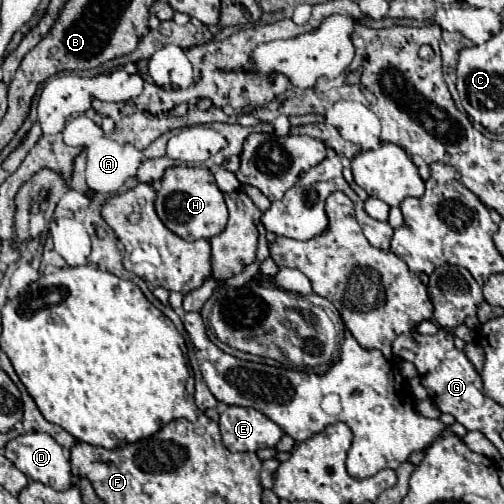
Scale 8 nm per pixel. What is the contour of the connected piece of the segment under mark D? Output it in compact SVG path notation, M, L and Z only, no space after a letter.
M26 432L6 444L4 456L8 460L12 460L14 466L18 470L22 470L28 478L42 482L46 486L52 486L54 490L68 490L68 486L72 486L72 472L70 472L70 462L68 462L66 450L48 434Z

